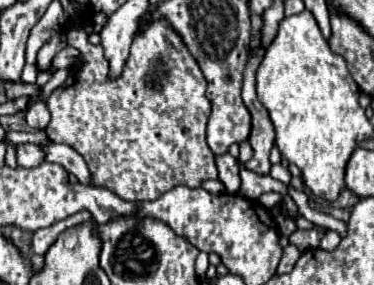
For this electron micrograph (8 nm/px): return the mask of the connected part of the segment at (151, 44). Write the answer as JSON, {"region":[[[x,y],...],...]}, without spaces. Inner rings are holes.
{"region":[[[164,19],[146,25],[144,31],[134,37],[130,57],[116,81],[108,79],[108,65],[102,47],[92,45],[82,27],[68,31],[68,45],[82,53],[84,65],[70,71],[60,89],[50,95],[48,111],[52,119],[46,133],[50,141],[66,143],[84,157],[94,187],[104,187],[124,201],[144,203],[158,199],[162,193],[178,185],[196,189],[208,179],[218,179],[214,153],[210,153],[210,147],[206,145],[206,121],[210,117],[210,101],[204,95],[206,79],[194,57],[186,51],[184,41]]]}

